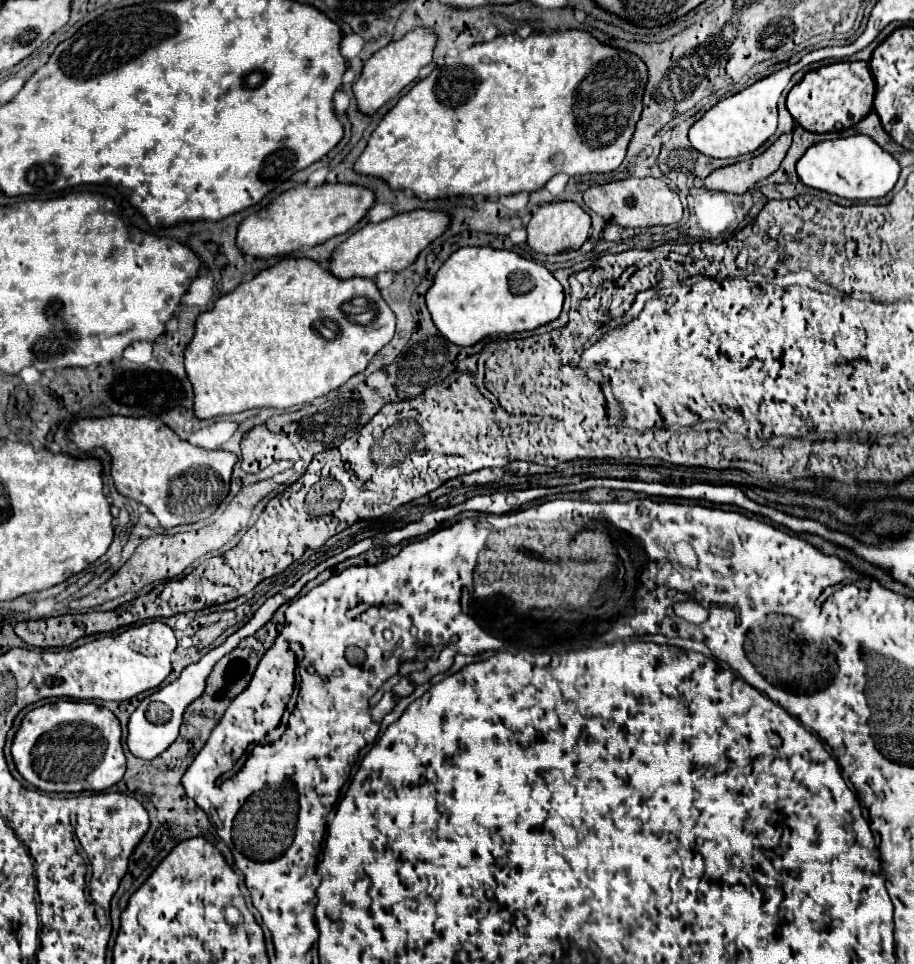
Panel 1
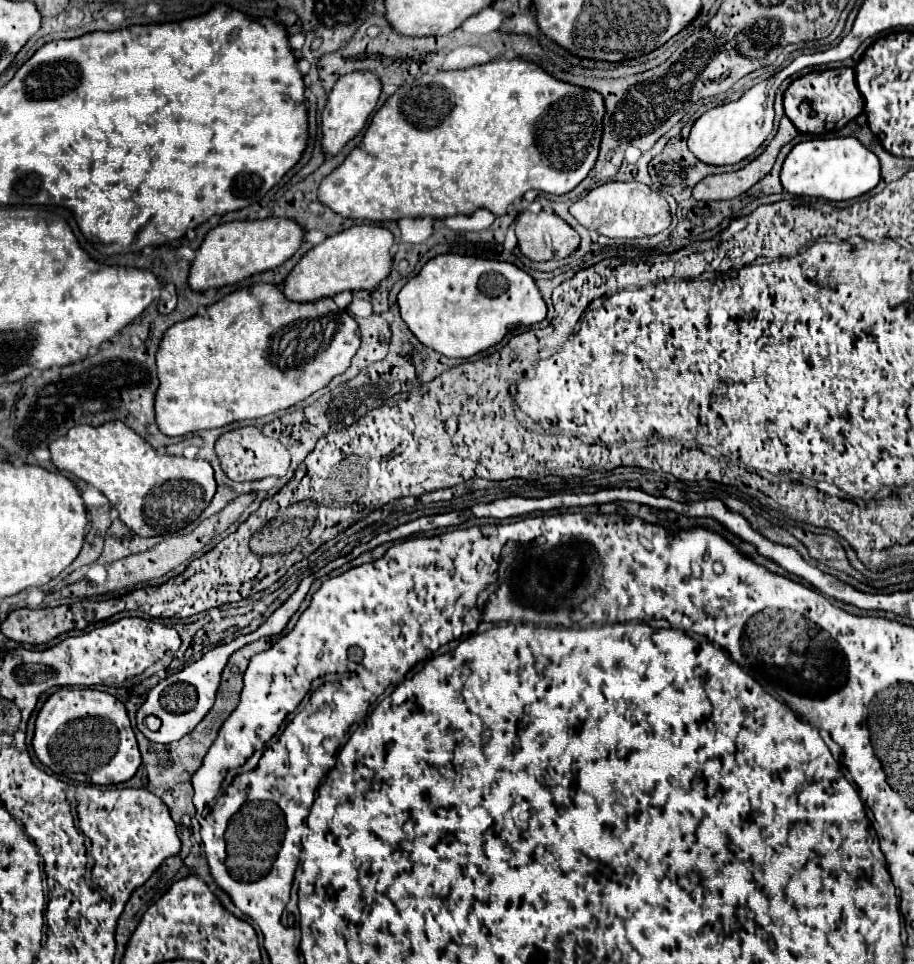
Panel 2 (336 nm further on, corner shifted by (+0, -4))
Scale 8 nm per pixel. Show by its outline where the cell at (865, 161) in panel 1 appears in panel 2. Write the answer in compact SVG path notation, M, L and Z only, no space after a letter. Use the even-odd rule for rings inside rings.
M814 138L800 142L786 156L780 180L786 192L796 196L816 196L826 200L858 198L880 182L880 160L856 138Z

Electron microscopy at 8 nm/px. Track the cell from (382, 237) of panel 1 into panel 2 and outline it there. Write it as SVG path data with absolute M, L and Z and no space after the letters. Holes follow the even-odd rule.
M378 224L352 226L352 228L344 230L344 232L338 232L334 236L328 236L322 244L314 246L294 266L294 270L286 278L284 294L290 300L296 300L296 302L312 302L312 300L318 300L318 298L324 298L324 296L336 296L338 292L344 292L344 290L372 290L382 280L386 280L390 276L390 272L392 272L392 266L394 266L392 246L394 246L394 234L386 226L378 226Z

